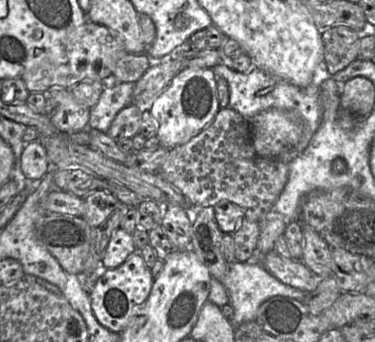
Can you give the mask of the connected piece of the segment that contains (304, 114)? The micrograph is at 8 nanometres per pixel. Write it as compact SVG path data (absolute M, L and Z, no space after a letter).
M222 61L214 66L212 70L216 76L223 77L228 83L230 95L228 107L241 114L244 118L250 120L258 113L268 109L279 109L294 113L301 119L303 125L297 151L298 153L302 153L307 148L322 121L320 86L326 78L331 77L326 70L325 63L319 65L312 83L305 88L295 86L255 66L247 73L239 73L231 69L227 61Z

